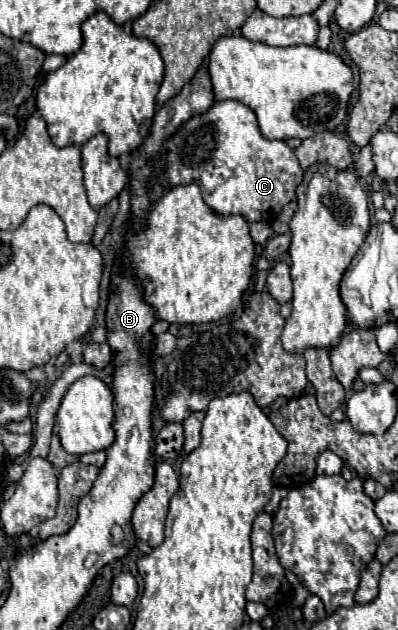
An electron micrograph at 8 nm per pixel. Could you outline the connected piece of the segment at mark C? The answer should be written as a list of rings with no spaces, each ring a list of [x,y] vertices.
[[[235,99],[217,101],[207,113],[189,119],[175,131],[173,137],[169,137],[165,149],[165,183],[171,187],[193,181],[201,183],[203,165],[207,165],[211,159],[225,161],[235,173],[237,187],[233,191],[215,189],[213,193],[203,189],[203,199],[213,211],[221,215],[239,213],[249,223],[271,221],[281,211],[281,205],[285,207],[289,201],[293,201],[293,189],[297,189],[297,185],[303,181],[303,169],[299,167],[293,149],[285,141],[265,139],[259,133],[255,113]]]

